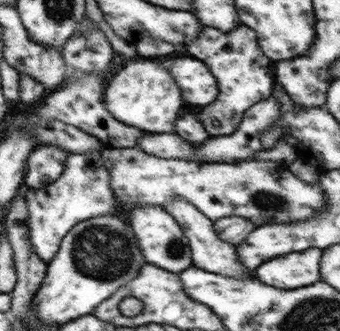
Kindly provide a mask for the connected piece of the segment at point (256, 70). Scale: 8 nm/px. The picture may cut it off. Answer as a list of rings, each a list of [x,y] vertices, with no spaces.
[[[240,24],[228,33],[222,33],[214,27],[202,25],[200,35],[184,47],[192,57],[204,61],[210,72],[218,79],[218,99],[209,103],[198,115],[204,128],[210,135],[230,135],[238,129],[246,110],[254,104],[270,98],[275,85],[276,61],[268,59],[260,48],[254,30],[250,26]]]

